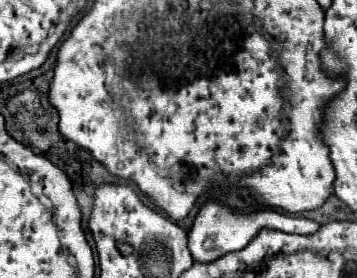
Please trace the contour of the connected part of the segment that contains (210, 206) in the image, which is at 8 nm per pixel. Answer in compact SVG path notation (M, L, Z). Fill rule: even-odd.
M205 200L205 204L201 206L199 214L193 220L191 232L189 232L189 250L193 254L193 260L197 262L213 262L221 256L225 256L227 252L233 250L241 250L245 248L257 234L257 230L261 228L273 228L273 230L281 230L281 232L293 232L293 234L313 234L319 224L307 218L299 218L299 216L291 216L291 214L283 214L271 208L261 208L255 212L235 212L229 206L217 202L217 200ZM205 240L213 240L213 246L207 250L207 246L203 244Z

